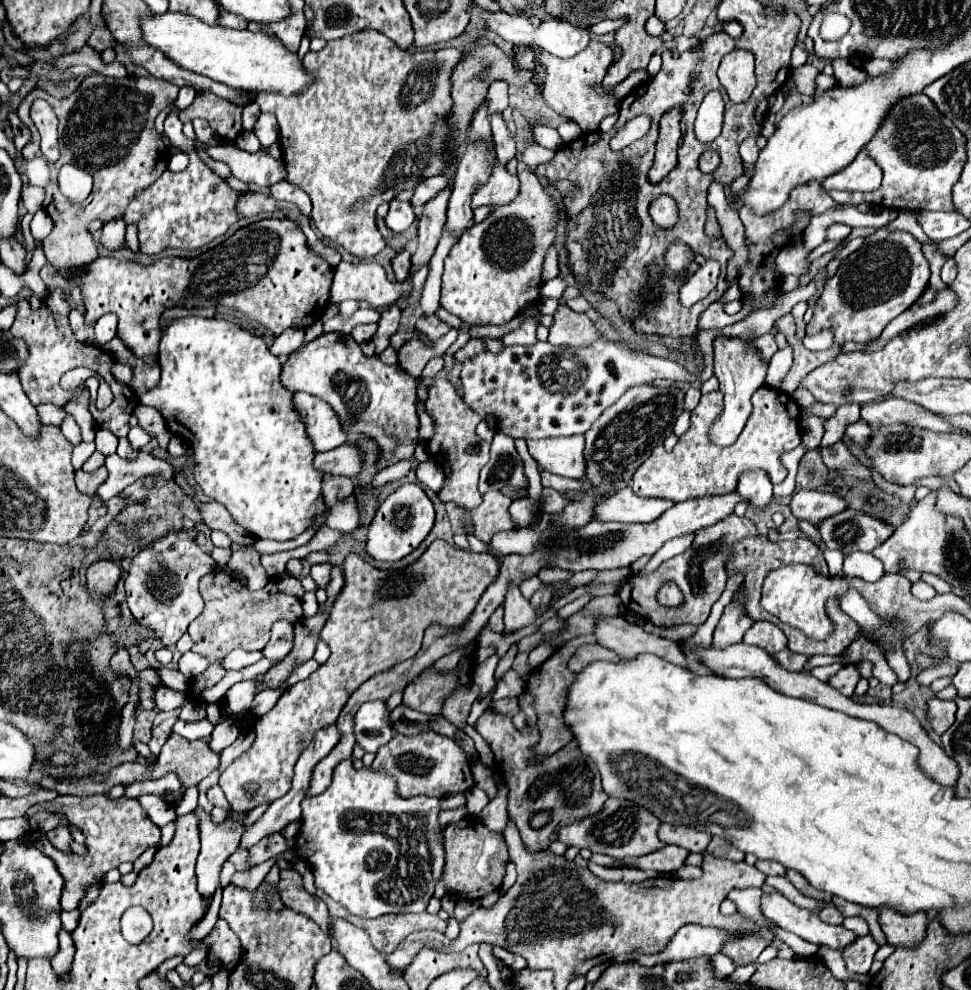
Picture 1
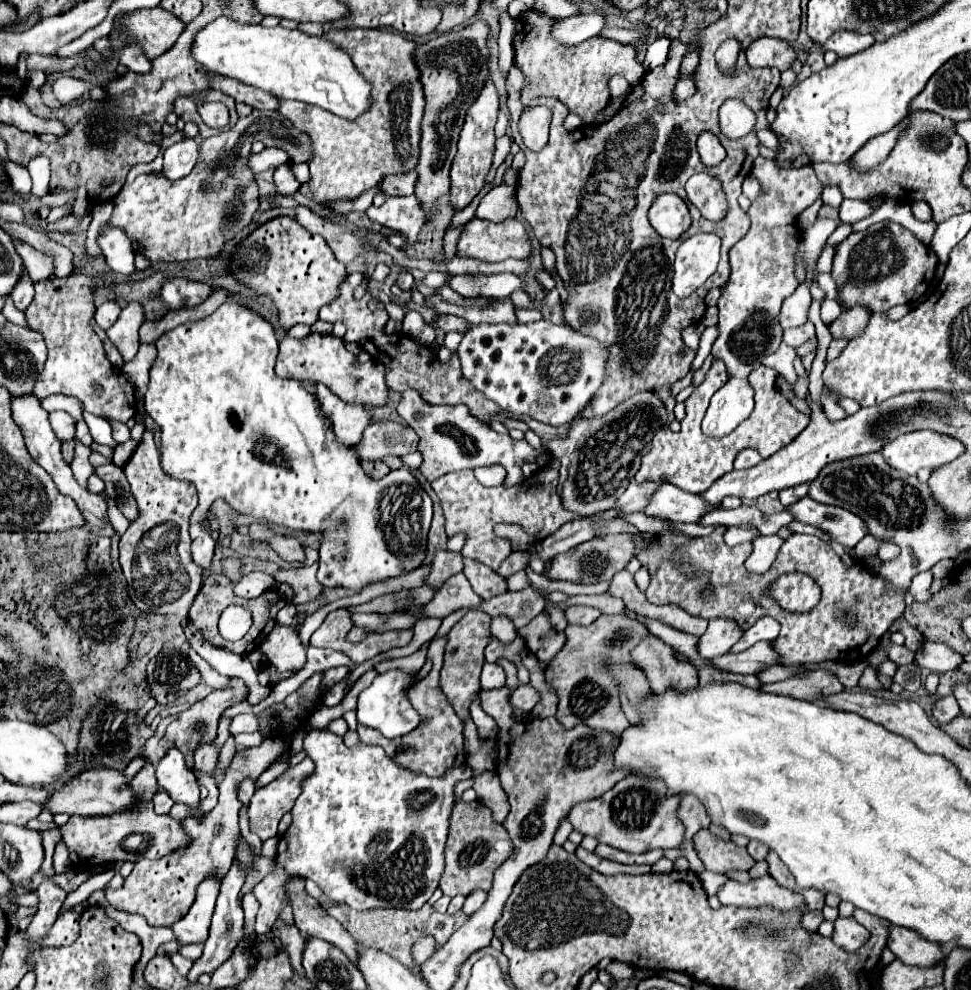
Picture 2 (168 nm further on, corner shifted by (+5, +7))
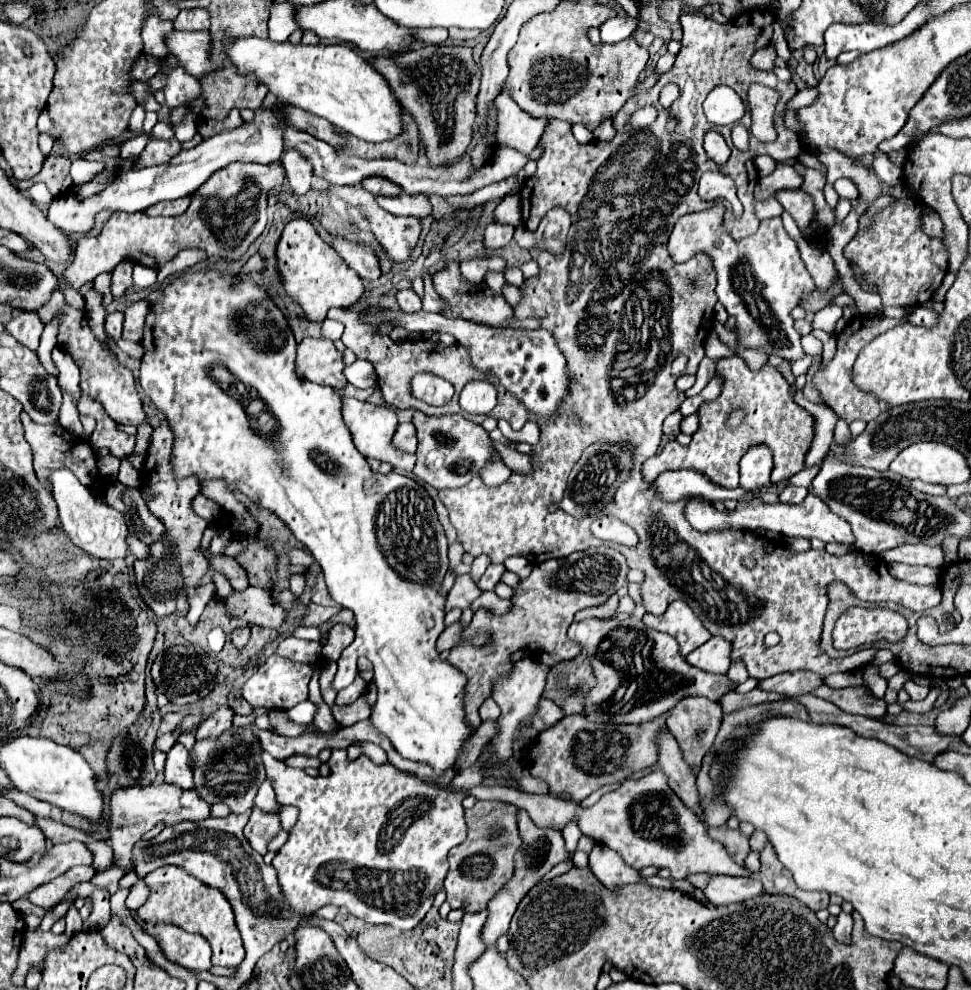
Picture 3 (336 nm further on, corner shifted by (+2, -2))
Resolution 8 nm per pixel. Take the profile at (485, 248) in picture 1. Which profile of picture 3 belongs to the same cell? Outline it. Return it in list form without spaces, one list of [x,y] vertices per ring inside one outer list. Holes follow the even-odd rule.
[[[492,222],[492,224],[486,228],[486,240],[484,240],[486,248],[492,248],[492,250],[504,248],[504,246],[513,239],[514,231],[514,226]]]

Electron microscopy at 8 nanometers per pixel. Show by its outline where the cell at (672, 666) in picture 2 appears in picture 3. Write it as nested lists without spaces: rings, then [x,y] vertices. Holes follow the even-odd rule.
[[[692,696],[670,710],[668,730],[676,738],[684,760],[694,770],[700,768],[722,722],[722,710],[716,702]]]

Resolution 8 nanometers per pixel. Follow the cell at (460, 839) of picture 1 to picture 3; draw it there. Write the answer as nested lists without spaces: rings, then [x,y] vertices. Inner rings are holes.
[[[476,802],[474,808],[466,810],[464,818],[468,826],[468,838],[448,854],[450,870],[444,880],[444,888],[448,892],[446,900],[452,908],[462,908],[464,912],[480,912],[486,910],[488,902],[514,874],[514,854],[522,844],[518,834],[518,808],[504,802]],[[492,824],[500,824],[504,828],[502,836],[488,836],[488,828]]]

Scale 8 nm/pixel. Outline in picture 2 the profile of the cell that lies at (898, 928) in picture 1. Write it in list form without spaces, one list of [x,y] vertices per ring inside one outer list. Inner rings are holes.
[[[899,925],[889,927],[887,947],[895,953],[897,959],[907,965],[931,967],[943,959],[943,951],[939,945],[933,945],[931,941],[921,941],[917,933],[913,933],[911,929],[901,929]]]

